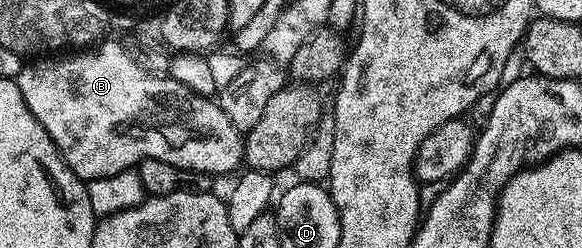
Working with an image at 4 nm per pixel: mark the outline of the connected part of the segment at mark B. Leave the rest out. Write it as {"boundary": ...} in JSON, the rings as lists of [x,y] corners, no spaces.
{"boundary":[[[102,40],[92,48],[82,49],[80,52],[73,52],[70,58],[61,58],[65,56],[41,56],[36,60],[29,60],[22,65],[16,84],[19,92],[23,92],[23,100],[27,104],[27,108],[31,108],[31,112],[35,116],[35,120],[39,120],[39,124],[43,124],[43,128],[51,136],[51,140],[57,146],[61,158],[65,164],[72,168],[77,177],[82,180],[90,180],[95,178],[114,177],[117,173],[123,173],[125,170],[131,170],[136,167],[138,162],[145,158],[154,158],[155,160],[163,160],[167,164],[175,164],[184,170],[194,170],[200,174],[212,174],[220,176],[220,174],[229,174],[238,165],[242,165],[245,157],[245,143],[243,141],[242,131],[237,130],[231,124],[231,120],[227,120],[227,116],[221,111],[220,105],[213,98],[205,98],[202,94],[192,94],[187,87],[179,84],[173,78],[164,74],[153,74],[147,71],[140,63],[129,55],[121,46],[120,41]]]}

